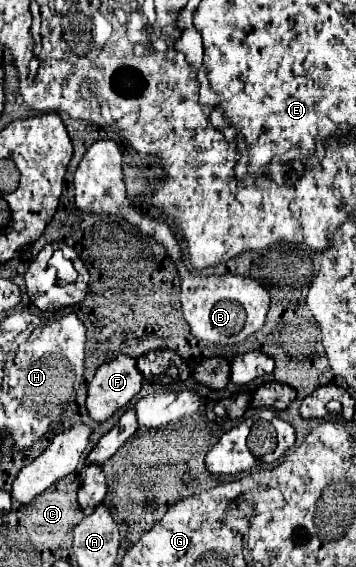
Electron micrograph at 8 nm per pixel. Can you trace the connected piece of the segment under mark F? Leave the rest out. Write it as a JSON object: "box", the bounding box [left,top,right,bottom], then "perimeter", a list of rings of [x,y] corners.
{"box":[86,356,142,422],"perimeter":[[[116,356],[114,360],[102,364],[98,370],[96,370],[96,376],[94,380],[90,382],[88,386],[88,400],[86,400],[86,408],[92,416],[92,420],[96,422],[104,422],[108,420],[116,410],[124,408],[142,388],[142,374],[138,372],[136,368],[136,360],[130,358],[130,356]]]}

